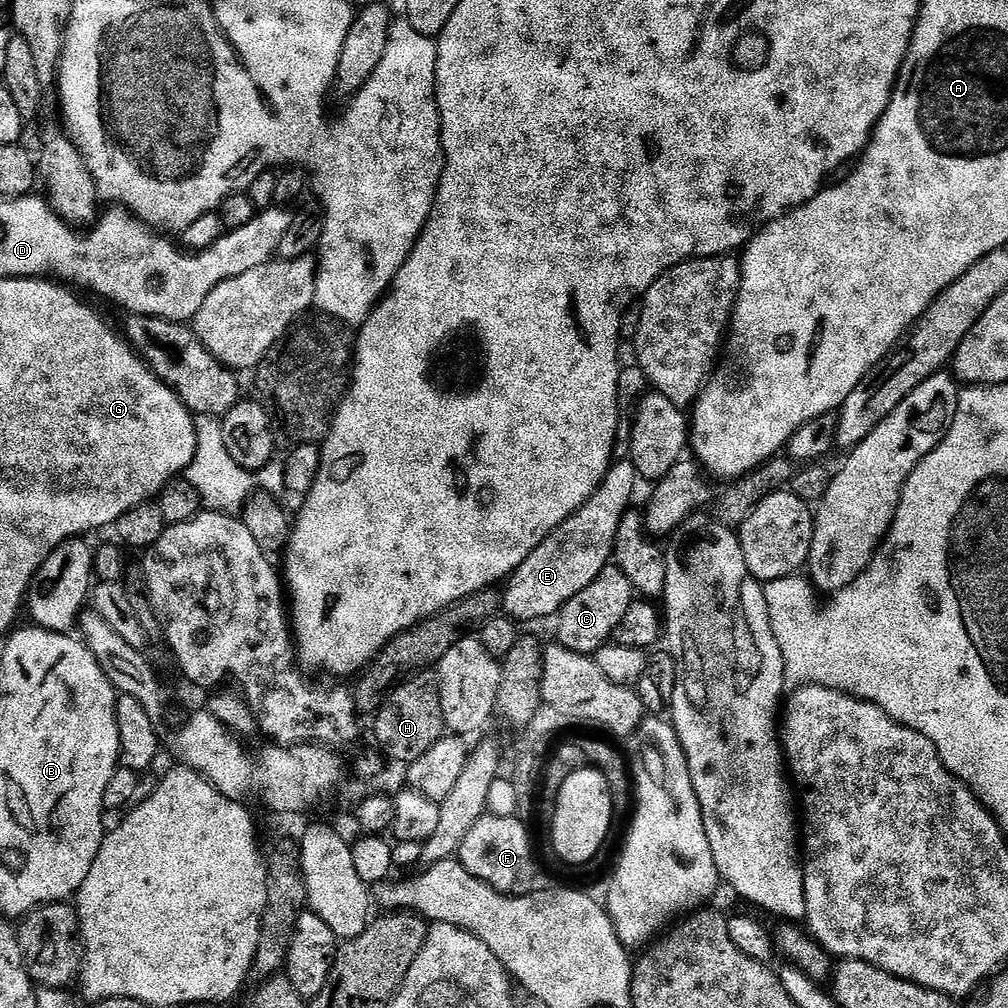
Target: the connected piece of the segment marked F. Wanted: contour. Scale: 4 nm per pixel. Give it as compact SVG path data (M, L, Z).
M486 815L466 834L458 859L474 878L486 882L494 890L505 894L527 894L533 891L532 879L536 876L536 864L532 861L532 840L528 828L516 816L496 817Z

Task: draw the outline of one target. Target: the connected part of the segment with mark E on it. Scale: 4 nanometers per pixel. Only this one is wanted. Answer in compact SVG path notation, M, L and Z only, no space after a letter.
M613 463L612 467L608 469L608 479L601 482L594 495L569 520L559 524L524 559L522 566L518 566L516 571L508 577L506 581L508 589L503 589L502 592L503 615L517 622L544 620L547 616L555 617L563 604L570 602L570 598L574 598L574 594L586 590L586 586L590 586L590 582L594 582L594 578L598 578L598 574L602 574L602 570L609 567L610 561L613 559L615 535L618 534L619 523L630 510L631 504L628 503L631 502L632 495L636 492L638 480L635 471L627 463L624 464Z

